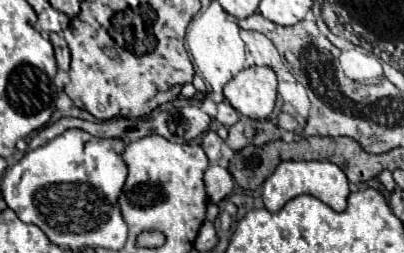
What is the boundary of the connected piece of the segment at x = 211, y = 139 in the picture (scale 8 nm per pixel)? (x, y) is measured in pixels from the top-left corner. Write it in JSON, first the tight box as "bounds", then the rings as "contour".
{"bounds":[201,130,223,162],"contour":[[[209,130],[205,136],[203,136],[203,142],[201,142],[201,148],[205,150],[205,154],[207,154],[207,158],[211,160],[211,162],[217,162],[219,158],[221,158],[221,144],[223,144],[223,140],[217,136],[217,132],[213,132],[213,130]]]}

